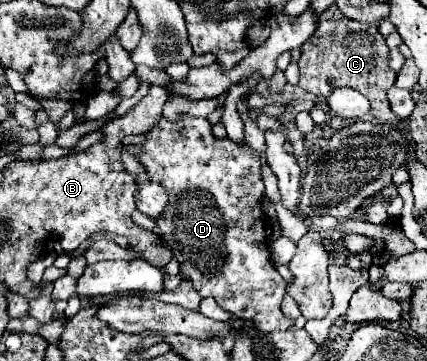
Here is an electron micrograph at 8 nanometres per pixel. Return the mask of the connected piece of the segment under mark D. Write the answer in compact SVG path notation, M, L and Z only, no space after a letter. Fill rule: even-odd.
M161 118L151 132L153 134L145 134L147 142L141 146L143 152L139 162L147 168L151 180L159 182L171 198L165 218L157 220L157 232L163 234L171 252L175 258L179 258L181 272L189 276L193 288L203 298L211 296L223 310L235 314L241 320L251 320L261 334L293 328L293 320L281 312L285 280L275 270L271 252L267 248L267 224L261 202L265 186L261 180L261 164L251 154L251 148L239 146L229 138L215 138L211 134L211 124L205 118L189 118L179 122Z

